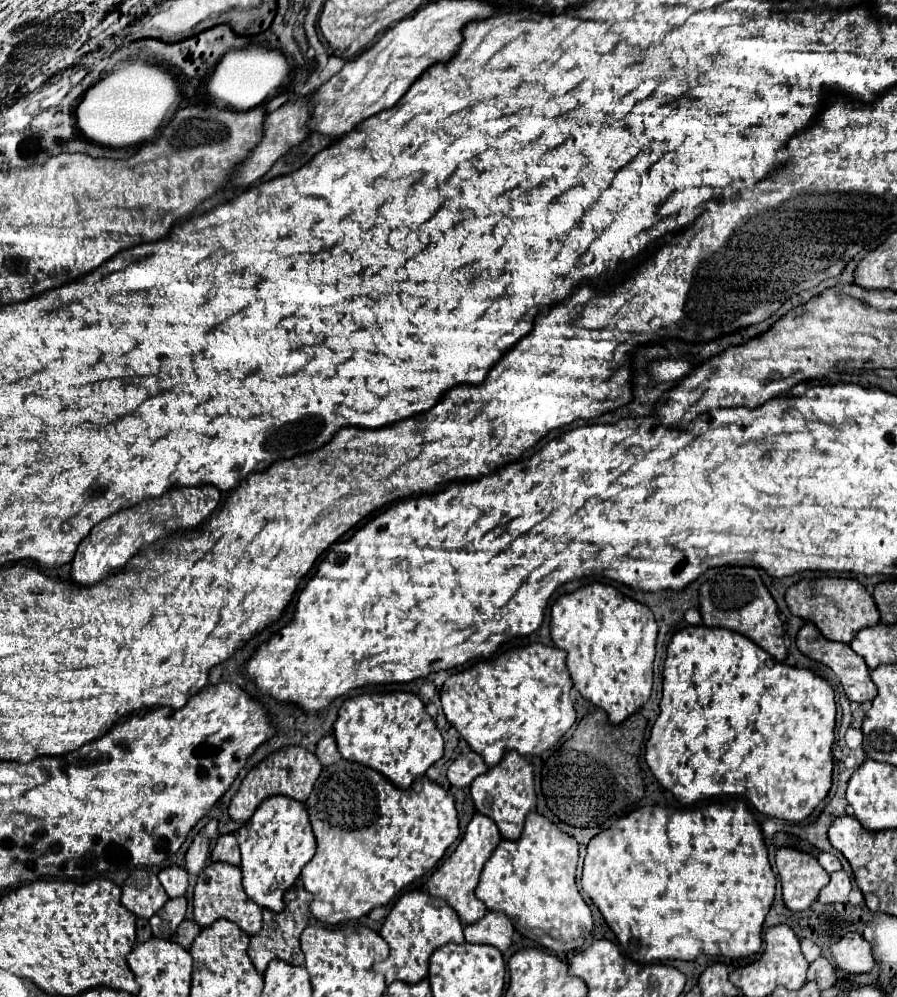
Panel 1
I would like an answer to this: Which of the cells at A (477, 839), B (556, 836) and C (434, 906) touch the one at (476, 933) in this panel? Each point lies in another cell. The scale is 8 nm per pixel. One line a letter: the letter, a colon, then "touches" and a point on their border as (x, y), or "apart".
A: touches (478, 920)
B: touches (506, 915)
C: touches (463, 933)

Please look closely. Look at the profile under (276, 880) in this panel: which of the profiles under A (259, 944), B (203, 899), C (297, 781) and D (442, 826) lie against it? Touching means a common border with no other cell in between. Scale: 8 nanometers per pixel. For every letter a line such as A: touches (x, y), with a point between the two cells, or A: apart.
A: touches (272, 909)
B: touches (246, 892)
C: touches (269, 797)
D: touches (314, 837)

